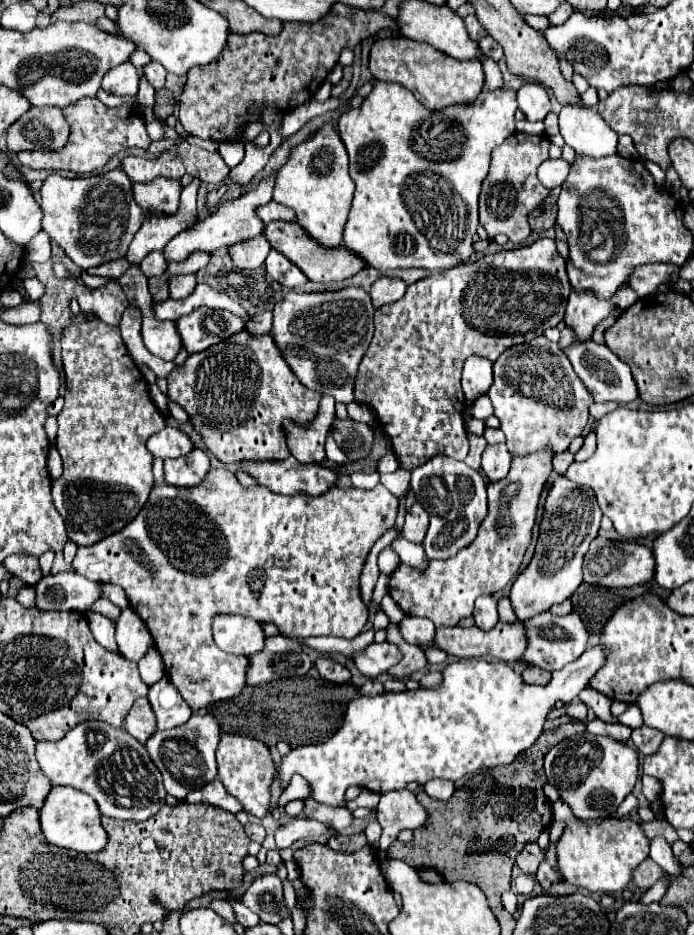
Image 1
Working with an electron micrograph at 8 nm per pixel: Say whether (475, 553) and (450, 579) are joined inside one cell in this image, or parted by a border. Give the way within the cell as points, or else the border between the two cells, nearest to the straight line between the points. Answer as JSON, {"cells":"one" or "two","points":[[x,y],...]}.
{"cells":"one","points":[[454,570]]}

